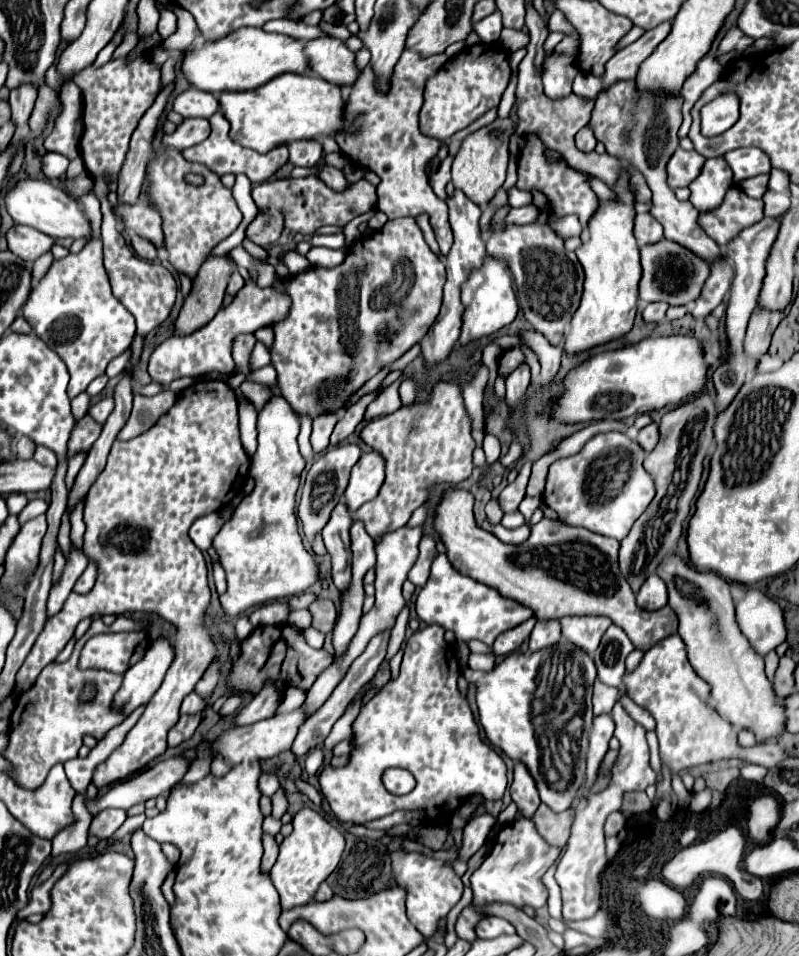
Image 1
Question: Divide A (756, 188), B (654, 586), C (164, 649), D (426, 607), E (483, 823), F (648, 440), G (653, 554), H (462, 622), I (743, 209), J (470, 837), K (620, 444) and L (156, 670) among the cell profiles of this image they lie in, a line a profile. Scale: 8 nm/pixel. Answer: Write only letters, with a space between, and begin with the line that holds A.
A
B
C L
D H
E J
F
G
I
K

